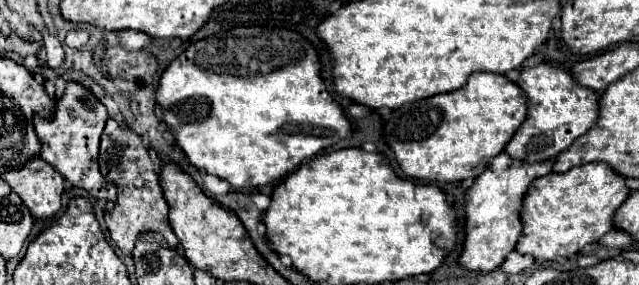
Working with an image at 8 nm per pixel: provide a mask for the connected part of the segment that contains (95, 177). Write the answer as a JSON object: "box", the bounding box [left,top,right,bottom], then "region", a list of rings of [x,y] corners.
{"box":[34,81,116,201],"region":[[[70,81],[64,97],[56,101],[54,117],[52,119],[36,117],[34,129],[42,143],[42,153],[40,153],[42,161],[46,161],[58,173],[62,173],[62,177],[70,181],[74,187],[88,191],[90,197],[114,201],[116,187],[106,183],[98,169],[98,147],[100,147],[100,135],[104,131],[106,121],[108,121],[106,107],[88,89]]]}

